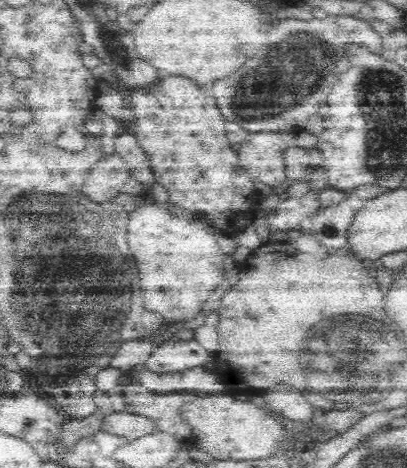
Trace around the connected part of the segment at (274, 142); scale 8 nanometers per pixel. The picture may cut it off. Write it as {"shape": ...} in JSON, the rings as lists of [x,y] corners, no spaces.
{"shape":[[[305,131],[290,134],[257,133],[247,135],[245,142],[236,152],[239,166],[249,179],[270,187],[285,184],[283,153],[289,147],[310,149],[316,146],[317,139]]]}

